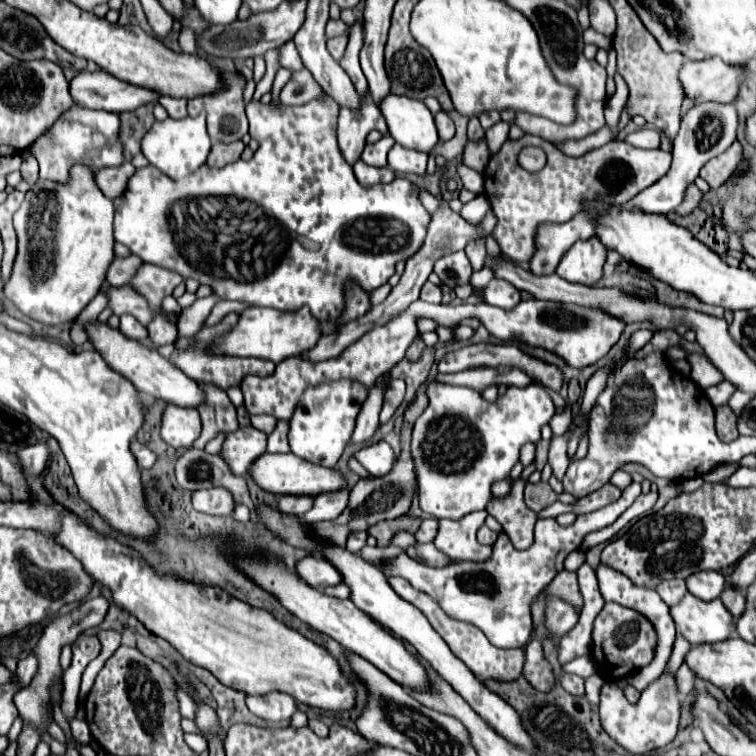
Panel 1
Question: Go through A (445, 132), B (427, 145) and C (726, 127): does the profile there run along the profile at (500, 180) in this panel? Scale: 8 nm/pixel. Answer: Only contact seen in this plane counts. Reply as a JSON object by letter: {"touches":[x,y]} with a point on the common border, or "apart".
{"A":"apart","B":"apart","C":{"touches":[652,183]}}

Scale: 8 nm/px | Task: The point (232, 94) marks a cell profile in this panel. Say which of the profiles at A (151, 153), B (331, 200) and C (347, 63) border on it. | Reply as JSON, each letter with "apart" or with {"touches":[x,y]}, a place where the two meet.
{"A":{"touches":[205,124]},"B":{"touches":[247,118]},"C":"apart"}

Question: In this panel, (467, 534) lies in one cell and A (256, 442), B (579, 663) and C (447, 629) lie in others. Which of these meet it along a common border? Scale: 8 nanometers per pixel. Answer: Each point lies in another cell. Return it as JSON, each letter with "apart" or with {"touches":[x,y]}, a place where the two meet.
{"A":"apart","B":"apart","C":"apart"}

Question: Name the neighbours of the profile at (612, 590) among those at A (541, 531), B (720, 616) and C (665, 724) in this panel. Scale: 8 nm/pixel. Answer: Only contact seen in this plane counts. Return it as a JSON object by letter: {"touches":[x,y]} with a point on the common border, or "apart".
{"A":"apart","B":{"touches":[672,618]},"C":{"touches":[653,681]}}

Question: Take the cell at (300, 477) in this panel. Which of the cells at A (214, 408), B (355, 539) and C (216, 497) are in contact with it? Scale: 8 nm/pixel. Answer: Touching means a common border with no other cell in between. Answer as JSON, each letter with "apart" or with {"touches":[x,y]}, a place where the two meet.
{"A":"apart","B":"apart","C":"apart"}

